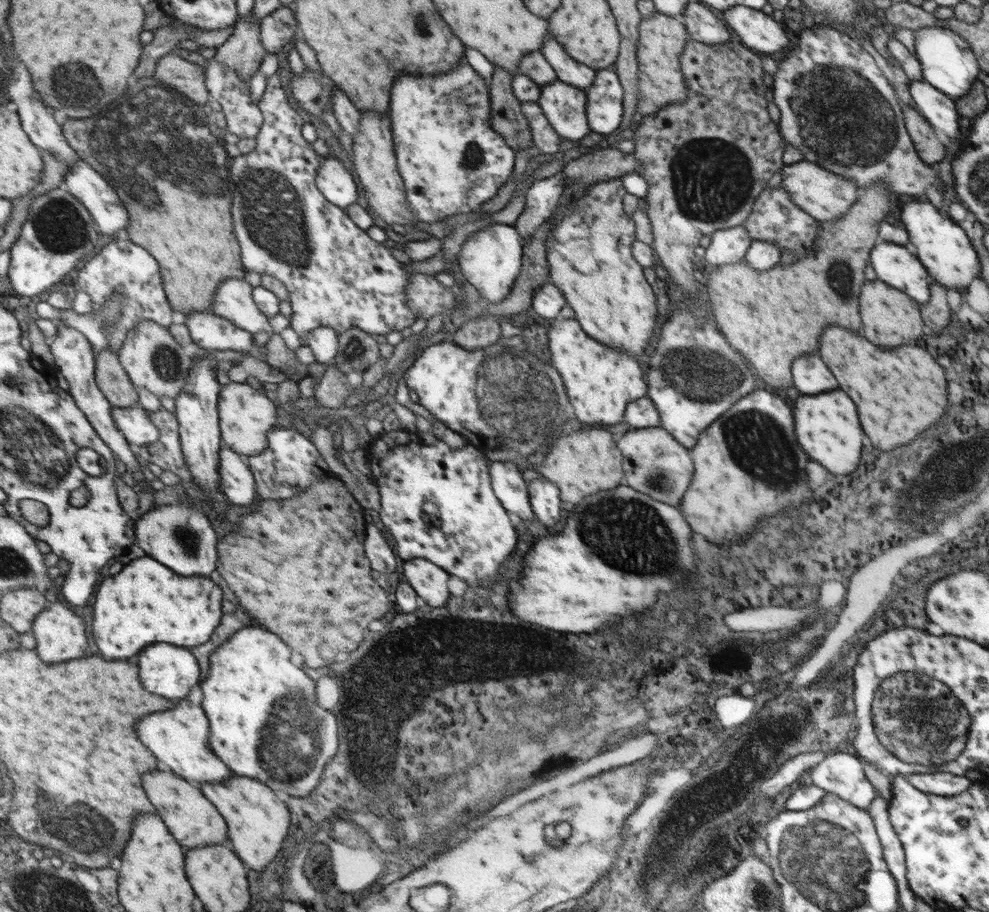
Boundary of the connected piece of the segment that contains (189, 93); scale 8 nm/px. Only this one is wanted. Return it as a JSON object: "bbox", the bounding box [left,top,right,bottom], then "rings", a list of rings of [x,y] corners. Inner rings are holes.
{"bbox":[153,53,212,106],"rings":[[[175,53],[165,55],[158,60],[153,76],[201,106],[212,104],[206,69],[189,62],[189,59],[185,60]]]}

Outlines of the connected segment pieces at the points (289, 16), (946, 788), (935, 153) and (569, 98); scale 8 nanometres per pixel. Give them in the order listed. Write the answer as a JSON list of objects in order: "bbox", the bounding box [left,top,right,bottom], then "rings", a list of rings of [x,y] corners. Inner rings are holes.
[{"bbox":[261,6,300,53],"rings":[[[285,6],[263,17],[261,26],[261,40],[269,53],[281,52],[295,38],[297,28],[300,28],[294,11]]]},{"bbox":[904,772,971,796],"rings":[[[937,772],[937,774],[910,774],[904,779],[921,792],[937,794],[937,796],[953,796],[963,792],[965,788],[971,788],[969,780],[965,776],[953,776],[949,772]]]},{"bbox":[903,106,945,165],"rings":[[[906,106],[903,117],[906,119],[907,132],[911,135],[911,141],[914,142],[918,155],[927,165],[939,163],[945,156],[945,148],[937,140],[932,126],[915,110]]]},{"bbox":[536,79,589,144],"rings":[[[557,79],[543,86],[536,104],[565,142],[580,144],[585,139],[589,128],[588,120],[585,120],[585,96],[581,90]]]}]

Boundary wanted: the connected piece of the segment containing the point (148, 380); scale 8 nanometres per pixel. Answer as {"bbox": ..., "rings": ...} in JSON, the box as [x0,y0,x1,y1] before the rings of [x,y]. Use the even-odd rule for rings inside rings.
{"bbox":[118,320,194,399],"rings":[[[144,320],[129,332],[118,354],[122,366],[126,368],[137,389],[149,389],[160,398],[170,396],[175,399],[186,386],[186,378],[190,375],[190,368],[194,366],[194,360],[185,354],[183,347],[173,338],[168,327],[154,320]]]}

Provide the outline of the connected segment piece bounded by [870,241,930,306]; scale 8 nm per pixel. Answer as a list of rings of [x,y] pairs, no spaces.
[[[882,241],[879,244],[874,244],[873,250],[870,252],[871,268],[875,272],[875,276],[881,282],[891,285],[893,288],[906,293],[914,301],[917,301],[920,306],[923,303],[929,302],[930,288],[927,288],[927,271],[922,261],[917,260],[915,256],[911,256],[905,246],[897,246],[889,241]]]

